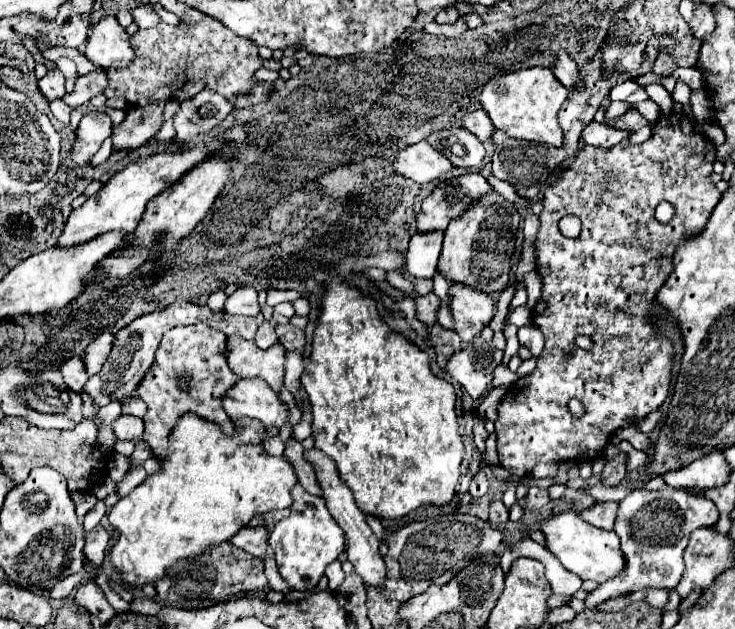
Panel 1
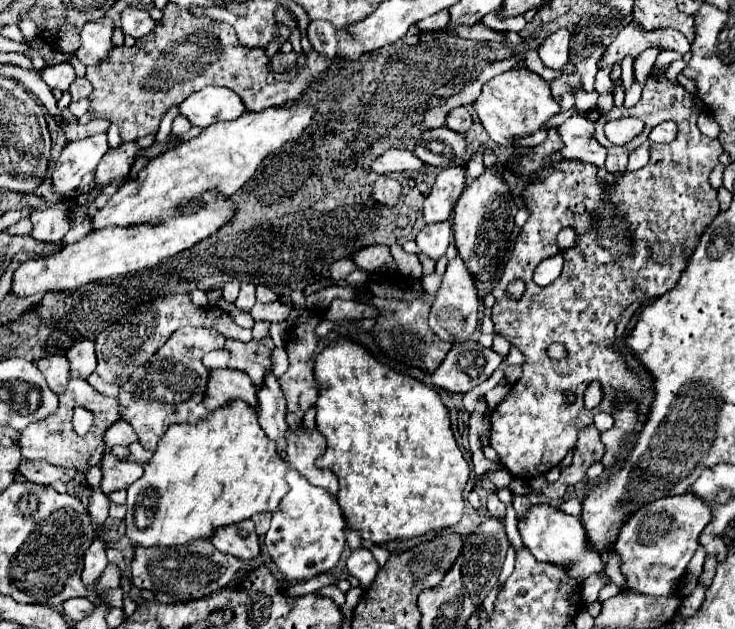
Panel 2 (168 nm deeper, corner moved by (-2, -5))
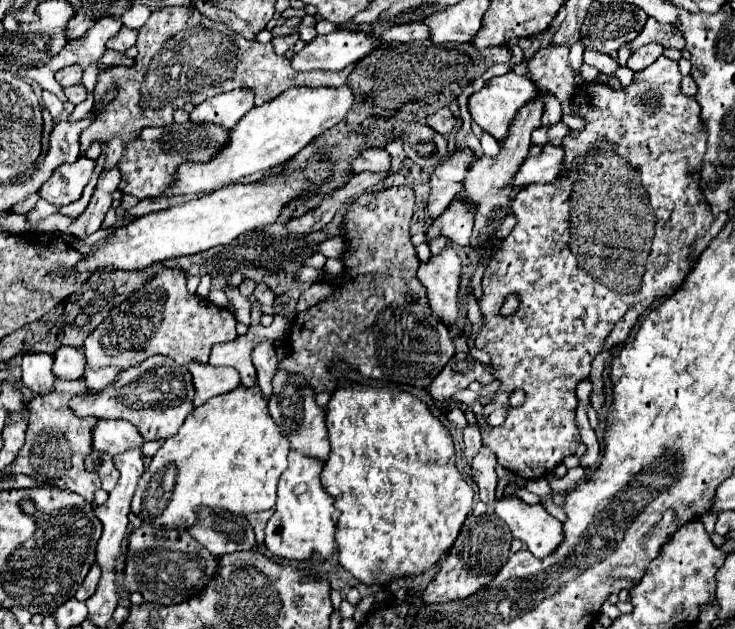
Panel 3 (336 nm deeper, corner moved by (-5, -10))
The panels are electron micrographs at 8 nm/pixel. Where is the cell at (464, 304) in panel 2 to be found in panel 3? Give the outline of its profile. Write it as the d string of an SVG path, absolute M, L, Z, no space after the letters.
M446 246L440 254L420 262L416 278L424 284L434 316L450 326L458 316L458 284L460 284L460 258L452 246Z

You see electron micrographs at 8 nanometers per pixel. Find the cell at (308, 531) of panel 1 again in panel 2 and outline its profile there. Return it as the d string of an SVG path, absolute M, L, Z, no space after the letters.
M289 469L285 479L291 489L281 501L281 507L273 513L271 527L263 541L281 577L289 583L297 583L327 573L337 565L345 547L345 517L325 489L311 485L297 471Z

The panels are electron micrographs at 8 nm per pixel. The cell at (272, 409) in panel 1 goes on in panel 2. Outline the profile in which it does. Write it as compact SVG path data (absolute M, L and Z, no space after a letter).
M233 369L211 371L211 381L205 395L205 407L217 411L219 407L231 405L235 399L243 399L249 407L257 409L257 387L249 375Z

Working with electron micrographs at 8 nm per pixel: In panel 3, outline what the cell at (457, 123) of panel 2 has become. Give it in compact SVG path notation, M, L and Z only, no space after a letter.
M440 108L438 112L434 112L432 116L426 118L426 124L428 124L432 130L440 132L442 136L446 136L446 134L452 132L454 122L456 122L456 120L454 120L454 116L452 116L452 112L450 112L448 108Z

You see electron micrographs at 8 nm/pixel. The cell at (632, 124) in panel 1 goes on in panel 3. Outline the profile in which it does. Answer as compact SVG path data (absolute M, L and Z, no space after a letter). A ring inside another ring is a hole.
M660 56L652 66L640 70L634 74L634 80L630 86L626 88L610 88L608 84L600 84L600 82L582 82L574 88L574 94L572 94L572 102L576 106L576 112L574 116L582 118L584 120L584 130L568 130L568 134L562 138L560 146L564 148L564 166L562 166L562 172L560 176L554 180L554 182L548 182L548 184L532 184L528 188L522 188L518 190L518 194L512 198L512 212L516 216L516 226L512 228L512 232L498 244L498 248L494 248L492 252L492 260L482 276L482 300L478 302L480 306L480 312L484 316L482 320L482 326L480 326L480 332L474 340L474 346L488 352L490 356L490 364L496 368L496 378L500 380L500 388L496 390L496 396L490 404L484 406L484 410L476 416L478 418L478 428L480 428L480 434L482 434L482 444L486 448L490 448L498 460L498 464L506 470L510 470L514 476L522 478L522 480L536 480L536 478L542 478L546 476L548 472L552 472L566 456L574 454L578 444L580 444L580 436L578 436L578 428L576 428L576 420L574 420L574 412L576 412L576 406L578 406L578 400L576 400L576 384L586 378L590 374L590 362L594 360L594 356L602 350L608 350L616 344L622 344L628 336L628 332L634 328L636 320L646 312L646 306L650 306L648 300L656 300L656 298L662 298L666 294L672 294L674 290L680 288L680 284L684 282L684 278L688 276L690 272L690 262L688 262L688 256L690 256L690 248L692 248L692 242L700 236L704 236L714 220L712 212L708 210L702 194L700 194L700 186L698 186L698 180L696 180L696 172L700 170L700 158L704 156L706 152L706 132L704 132L704 126L702 126L702 120L700 120L700 106L694 98L690 96L684 96L680 92L680 80L682 80L682 74L678 70L678 62L674 60L668 60L666 56ZM598 274L638 274L640 280L634 278L634 284L630 280L630 286L626 288L626 292L614 292L606 286L602 286L598 282ZM514 294L520 298L520 306L516 308L514 314L510 316L502 316L500 314L500 308L504 304L504 300ZM514 390L522 390L526 394L526 400L522 406L518 408L512 408L508 404L508 398ZM496 408L506 408L506 420L502 426L498 428L492 428L492 426L484 426L484 418L496 410Z

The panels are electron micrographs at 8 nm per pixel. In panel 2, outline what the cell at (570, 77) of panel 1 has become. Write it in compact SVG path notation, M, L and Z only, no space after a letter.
M559 29L557 33L553 33L551 37L545 39L545 43L539 49L539 57L541 61L553 69L553 71L561 71L567 63L567 55L569 55L569 31L567 29Z

